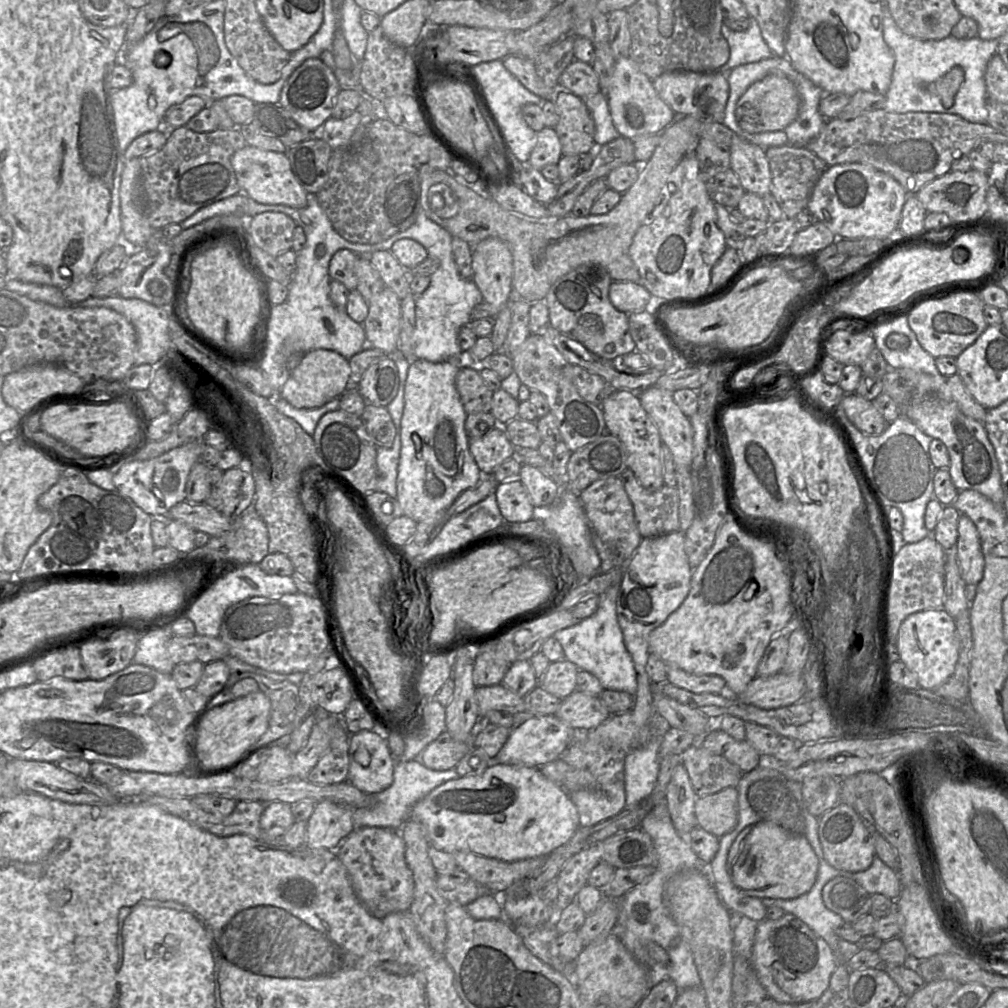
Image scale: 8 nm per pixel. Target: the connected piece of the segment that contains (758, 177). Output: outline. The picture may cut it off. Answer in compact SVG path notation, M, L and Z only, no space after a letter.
M735 137L730 149L730 167L745 191L764 197L771 193L771 171L765 148Z

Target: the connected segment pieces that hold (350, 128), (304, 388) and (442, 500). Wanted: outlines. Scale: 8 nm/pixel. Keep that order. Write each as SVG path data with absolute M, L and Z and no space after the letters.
M356 110L350 116L337 119L329 118L322 126L318 134L333 150L350 147L350 139L357 127L363 122L362 114Z
M326 349L311 350L304 354L283 381L279 396L298 409L323 406L346 392L350 385L349 360L339 353Z
M462 351L458 360L410 361L401 418L396 499L403 515L416 522L442 516L462 492L476 487L484 477L469 450L465 430L467 413L455 385L459 369L471 365L468 357L469 351Z

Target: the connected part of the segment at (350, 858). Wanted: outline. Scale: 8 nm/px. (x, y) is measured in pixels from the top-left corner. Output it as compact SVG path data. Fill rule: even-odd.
M363 827L352 831L336 849L348 871L353 889L375 917L408 912L414 898L414 880L405 859L405 842L400 830L384 827Z

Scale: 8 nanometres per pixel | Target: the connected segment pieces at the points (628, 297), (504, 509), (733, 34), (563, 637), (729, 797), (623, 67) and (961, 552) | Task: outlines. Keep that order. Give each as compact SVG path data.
M612 281L609 287L611 303L627 314L645 310L650 298L651 294L640 283Z
M518 478L498 483L495 494L497 505L505 522L526 522L533 518L534 506Z
M749 16L748 20L748 29L741 32L733 31L722 23L721 33L730 50L728 61L719 69L725 75L737 66L775 57L764 41L756 19Z
M620 582L611 585L600 595L596 612L577 624L554 633L553 637L561 644L565 658L575 664L579 670L585 670L596 676L605 690L617 690L636 695L637 678L634 664L628 653L620 629L616 603L620 592Z
M725 788L714 794L697 797L694 804L697 825L705 831L722 837L732 831L738 822L738 790Z
M630 56L615 60L614 73L606 90L606 97L615 128L620 136L628 139L661 133L677 119L675 112L655 91L652 80L637 68Z
M965 515L960 516L957 532L955 553L961 576L966 584L977 585L983 578L985 566L979 533L973 521Z

